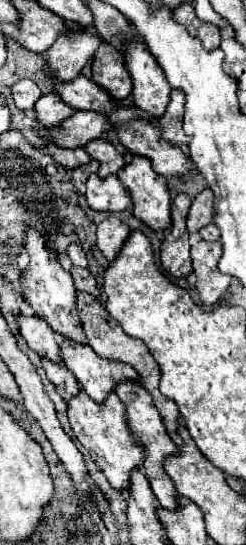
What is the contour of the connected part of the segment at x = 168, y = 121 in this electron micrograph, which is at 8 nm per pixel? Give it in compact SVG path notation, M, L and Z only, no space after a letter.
M172 90L170 104L164 116L158 120L162 130L162 140L176 146L182 146L182 144L186 146L190 142L190 136L186 136L182 130L182 114L184 114L184 94L182 90Z

